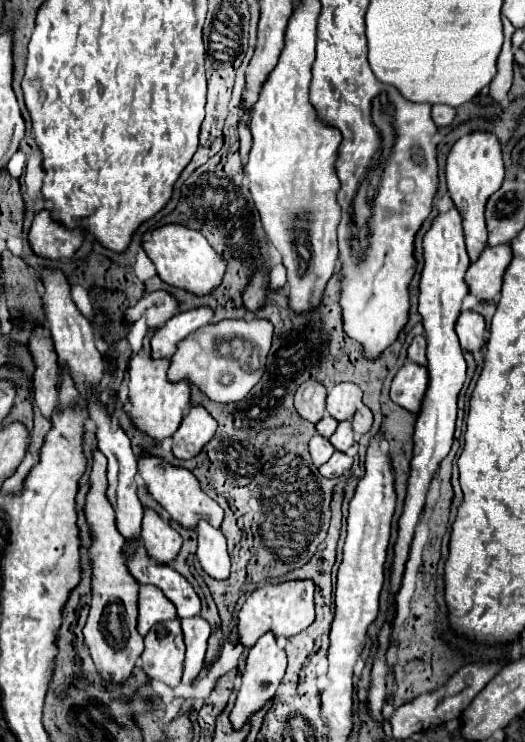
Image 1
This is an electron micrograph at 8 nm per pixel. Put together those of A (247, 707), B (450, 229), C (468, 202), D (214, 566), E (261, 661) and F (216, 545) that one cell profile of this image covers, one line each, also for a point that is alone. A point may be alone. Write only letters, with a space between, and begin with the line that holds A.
A E
B
C
D F

